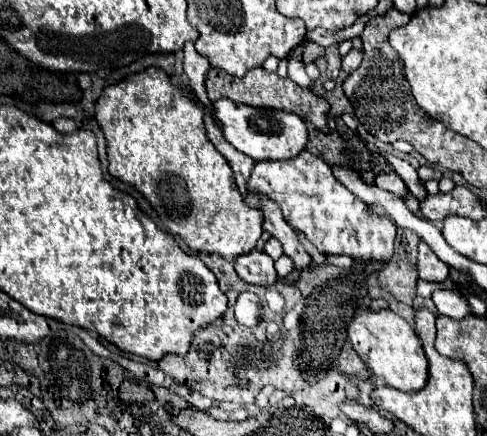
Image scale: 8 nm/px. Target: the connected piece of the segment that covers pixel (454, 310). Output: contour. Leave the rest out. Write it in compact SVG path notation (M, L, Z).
M452 289L434 291L432 301L436 303L436 309L438 309L440 315L446 315L446 317L452 317L452 319L462 319L462 317L470 315L470 307L458 291L452 291Z

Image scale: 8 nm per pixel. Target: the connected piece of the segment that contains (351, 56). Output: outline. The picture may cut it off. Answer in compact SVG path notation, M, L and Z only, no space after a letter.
M350 49L350 51L342 57L342 69L344 69L346 73L352 73L360 63L362 63L362 51L360 51L360 49Z

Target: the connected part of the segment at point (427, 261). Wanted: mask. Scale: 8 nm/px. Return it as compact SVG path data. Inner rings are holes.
M420 241L418 245L418 275L424 281L434 281L434 283L442 283L448 279L448 265L444 265L444 261L440 261L432 249L428 249L428 245L424 245L424 241Z

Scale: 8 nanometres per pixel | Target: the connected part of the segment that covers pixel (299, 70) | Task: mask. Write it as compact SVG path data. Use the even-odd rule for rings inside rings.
M290 57L290 61L288 61L288 77L290 77L294 83L298 83L300 87L310 87L310 85L312 85L310 77L308 77L306 71L304 71L302 59Z

